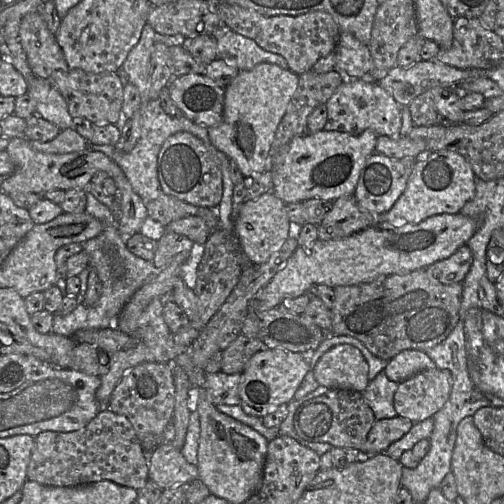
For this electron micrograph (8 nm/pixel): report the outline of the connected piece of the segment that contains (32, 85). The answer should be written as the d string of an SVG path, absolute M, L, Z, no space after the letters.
M34 77L28 80L28 93L36 102L36 114L55 124L60 130L75 127L67 103L50 79Z

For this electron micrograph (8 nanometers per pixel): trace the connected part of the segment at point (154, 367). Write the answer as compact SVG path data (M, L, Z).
M142 363L123 375L112 393L108 409L131 422L143 449L151 453L164 442L166 427L174 414L175 391L171 363Z

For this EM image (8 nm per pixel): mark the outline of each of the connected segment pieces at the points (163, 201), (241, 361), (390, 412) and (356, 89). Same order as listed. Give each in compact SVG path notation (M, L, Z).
M162 193L147 205L148 216L166 227L169 223L187 217L197 216L199 207Z
M240 334L224 351L222 368L226 374L242 373L249 360L259 351L267 349L259 338L249 338Z
M381 371L370 380L366 389L361 393L372 409L376 420L393 418L398 415L394 408L394 394L398 384L391 381L385 372Z
M346 79L326 103L327 122L325 131L340 131L359 135L366 129L373 130L378 136L392 139L407 136L414 127L408 106L402 106L393 96L369 79Z

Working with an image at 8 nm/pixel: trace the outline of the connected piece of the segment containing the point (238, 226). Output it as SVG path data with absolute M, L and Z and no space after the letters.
M267 192L243 204L235 220L235 234L239 239L241 252L249 262L261 264L279 250L289 236L296 236L295 226L297 224L288 219L286 203L272 192Z

